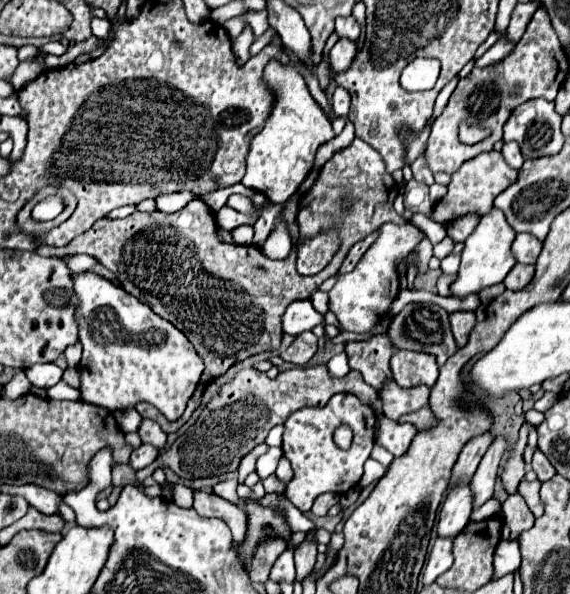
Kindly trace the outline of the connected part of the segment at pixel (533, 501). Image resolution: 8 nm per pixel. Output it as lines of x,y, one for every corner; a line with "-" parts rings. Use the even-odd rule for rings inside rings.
523,481
523,483
519,485
519,493
525,497
528,507
536,518
540,517
541,513
543,513
543,505
541,505
539,495
540,487
541,481
533,481
533,483
-
537,483
539,483
539,487
531,487
531,485
537,485

